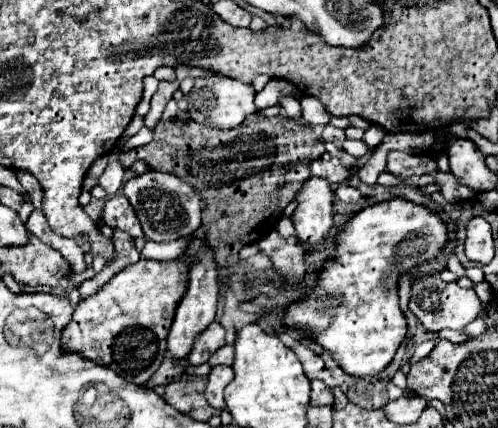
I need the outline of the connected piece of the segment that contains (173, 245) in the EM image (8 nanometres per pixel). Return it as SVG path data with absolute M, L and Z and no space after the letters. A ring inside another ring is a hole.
M188 237L179 238L176 242L166 242L166 244L148 242L140 254L142 254L142 258L152 258L152 260L174 260L186 252L188 244Z

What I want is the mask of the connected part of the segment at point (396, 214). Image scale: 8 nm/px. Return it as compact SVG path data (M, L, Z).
M404 198L360 210L338 232L338 246L324 262L310 302L292 304L286 310L284 326L304 330L332 354L346 374L378 376L406 338L406 320L398 306L398 276L410 266L436 258L446 242L446 224L428 208Z

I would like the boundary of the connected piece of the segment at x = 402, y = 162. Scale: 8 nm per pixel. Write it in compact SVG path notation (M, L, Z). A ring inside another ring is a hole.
M406 152L388 154L388 172L400 178L412 178L436 172L436 160L432 156L412 156Z

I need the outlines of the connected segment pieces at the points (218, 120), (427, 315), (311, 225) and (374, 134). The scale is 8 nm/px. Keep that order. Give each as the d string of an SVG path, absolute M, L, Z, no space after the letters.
M216 74L210 78L196 78L194 88L188 94L188 114L192 120L206 124L210 128L234 128L244 122L248 114L258 112L254 106L254 88L250 84L232 80L228 76Z
M420 274L414 276L412 280L412 292L410 292L410 310L412 314L424 324L426 330L430 332L440 332L444 328L450 330L462 330L468 326L482 310L482 302L476 296L474 290L460 288L458 282L444 282L440 278L418 278Z
M312 176L296 194L298 208L292 214L296 236L304 248L316 248L332 232L332 188L324 178Z
M372 124L372 126L365 132L363 141L369 149L373 149L382 142L385 135L386 131L383 128Z

